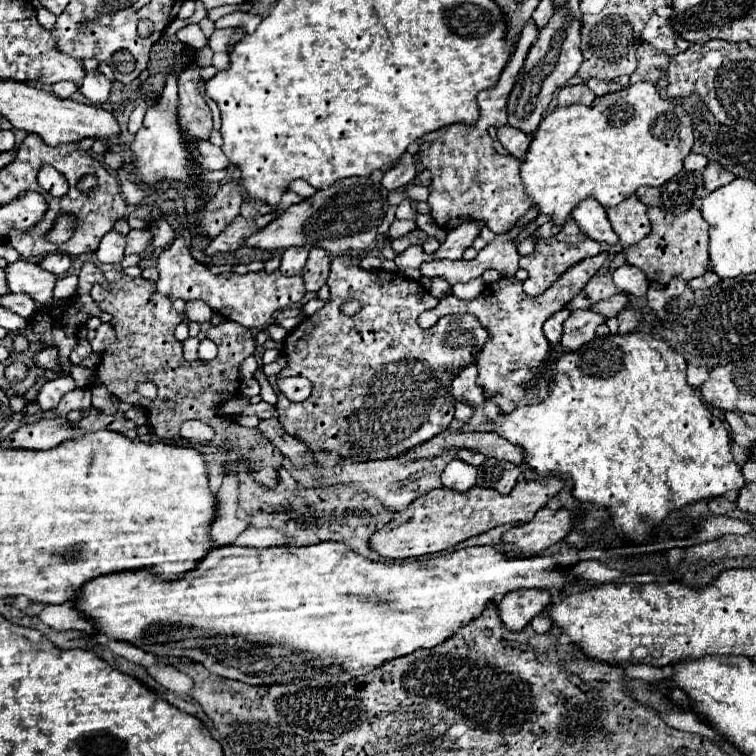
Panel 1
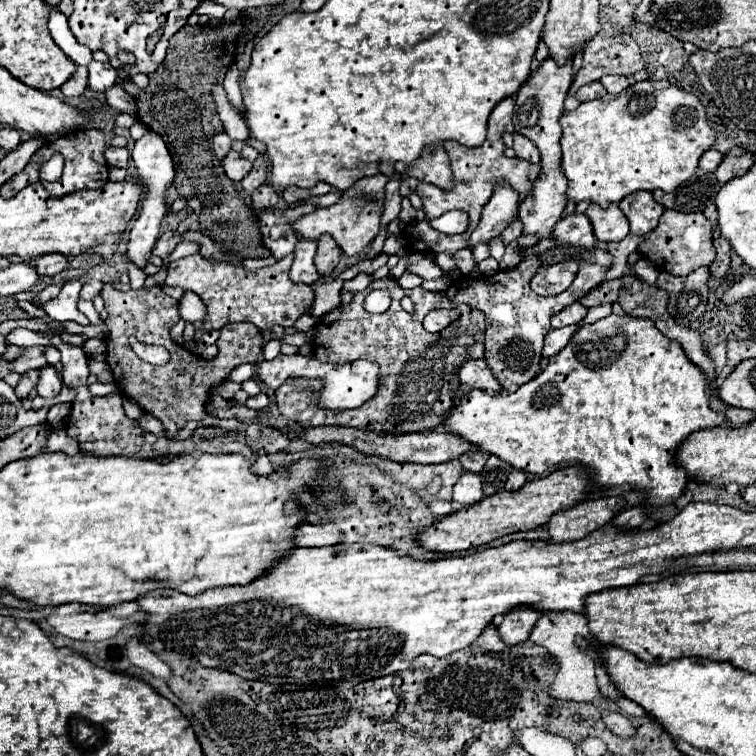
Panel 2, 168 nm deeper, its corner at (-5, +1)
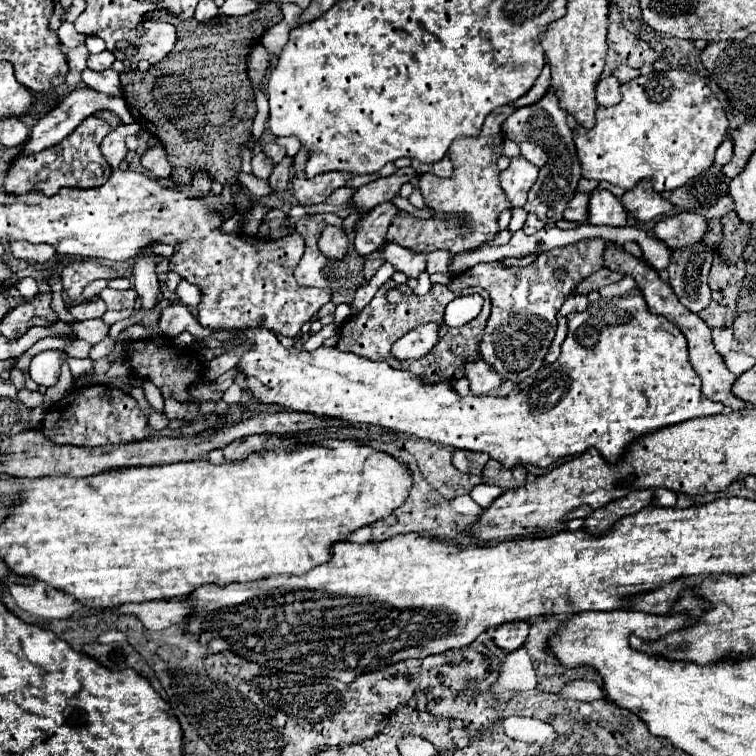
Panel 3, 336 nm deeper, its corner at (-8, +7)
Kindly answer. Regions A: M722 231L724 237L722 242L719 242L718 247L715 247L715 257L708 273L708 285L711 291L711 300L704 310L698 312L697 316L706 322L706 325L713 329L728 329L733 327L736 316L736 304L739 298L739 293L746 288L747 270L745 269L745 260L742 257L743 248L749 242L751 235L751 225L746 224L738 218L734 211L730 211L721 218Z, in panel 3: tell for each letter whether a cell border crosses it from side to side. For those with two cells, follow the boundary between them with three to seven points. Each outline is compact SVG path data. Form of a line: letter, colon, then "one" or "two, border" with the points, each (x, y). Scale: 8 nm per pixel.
A: one

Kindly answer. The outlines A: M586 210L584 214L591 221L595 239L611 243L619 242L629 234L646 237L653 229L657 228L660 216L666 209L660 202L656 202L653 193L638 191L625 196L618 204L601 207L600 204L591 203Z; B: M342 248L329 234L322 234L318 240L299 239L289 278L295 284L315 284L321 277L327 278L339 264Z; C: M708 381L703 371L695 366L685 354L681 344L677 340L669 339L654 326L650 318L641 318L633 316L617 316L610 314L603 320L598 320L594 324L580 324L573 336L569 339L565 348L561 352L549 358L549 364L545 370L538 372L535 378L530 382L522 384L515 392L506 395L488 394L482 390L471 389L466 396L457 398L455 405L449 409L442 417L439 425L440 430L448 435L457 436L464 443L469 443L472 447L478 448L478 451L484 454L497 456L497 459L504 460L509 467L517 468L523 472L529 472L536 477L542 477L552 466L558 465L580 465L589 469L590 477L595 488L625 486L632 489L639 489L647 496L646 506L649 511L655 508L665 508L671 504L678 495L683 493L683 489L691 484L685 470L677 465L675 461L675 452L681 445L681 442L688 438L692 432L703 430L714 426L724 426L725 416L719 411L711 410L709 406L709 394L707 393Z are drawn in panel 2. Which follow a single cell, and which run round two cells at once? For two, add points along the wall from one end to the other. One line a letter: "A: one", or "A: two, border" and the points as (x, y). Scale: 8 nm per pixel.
A: two, border (618, 204), (629, 224), (630, 233)
B: two, border (316, 240), (317, 246), (313, 263), (322, 276)
C: one

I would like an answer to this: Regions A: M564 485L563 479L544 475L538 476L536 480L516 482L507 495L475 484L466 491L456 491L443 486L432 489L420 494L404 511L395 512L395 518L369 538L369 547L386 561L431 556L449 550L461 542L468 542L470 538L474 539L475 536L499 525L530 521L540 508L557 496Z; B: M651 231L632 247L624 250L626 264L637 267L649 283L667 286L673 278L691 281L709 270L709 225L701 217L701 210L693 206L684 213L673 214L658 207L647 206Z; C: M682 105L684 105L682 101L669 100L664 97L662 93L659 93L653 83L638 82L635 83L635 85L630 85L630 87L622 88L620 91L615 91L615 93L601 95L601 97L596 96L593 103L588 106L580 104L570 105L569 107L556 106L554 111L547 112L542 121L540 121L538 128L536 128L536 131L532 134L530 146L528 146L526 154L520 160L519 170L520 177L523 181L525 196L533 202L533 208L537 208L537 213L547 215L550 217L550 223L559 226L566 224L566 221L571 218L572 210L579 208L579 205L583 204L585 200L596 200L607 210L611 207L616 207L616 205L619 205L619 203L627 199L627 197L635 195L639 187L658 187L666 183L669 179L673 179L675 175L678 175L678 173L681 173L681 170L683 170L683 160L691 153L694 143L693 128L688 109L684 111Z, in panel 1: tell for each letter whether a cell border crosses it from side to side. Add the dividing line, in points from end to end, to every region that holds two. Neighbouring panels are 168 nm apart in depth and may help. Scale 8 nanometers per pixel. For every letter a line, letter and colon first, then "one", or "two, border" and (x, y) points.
A: one
B: one
C: one

